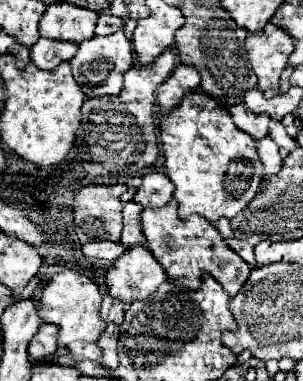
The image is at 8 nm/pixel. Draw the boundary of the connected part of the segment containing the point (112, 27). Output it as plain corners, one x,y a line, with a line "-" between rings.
99,16
99,22
97,22
97,36
109,36
109,34
115,34
119,30
125,28
125,22
119,20
119,18
113,18
113,16

